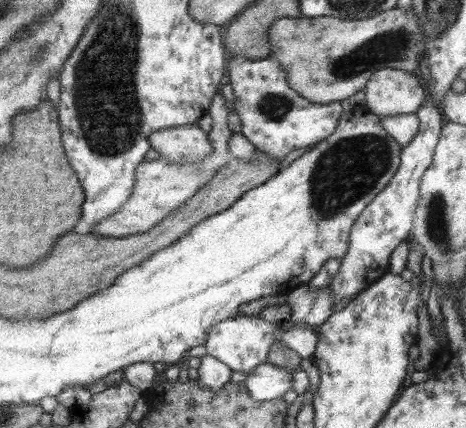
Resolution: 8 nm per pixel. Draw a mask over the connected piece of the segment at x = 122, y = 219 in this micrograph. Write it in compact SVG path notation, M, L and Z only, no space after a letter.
M220 93L212 100L207 113L211 117L211 130L207 130L208 140L212 147L212 152L197 164L169 164L164 158L142 162L136 168L136 184L133 192L129 195L128 202L125 202L117 214L109 215L99 223L93 223L89 227L89 233L97 236L107 236L113 238L126 237L129 235L141 234L152 230L165 218L165 215L172 214L177 207L184 206L201 186L209 182L213 175L217 174L225 162L229 162L228 144L233 136L232 130L228 127L229 108L225 105L225 99Z

